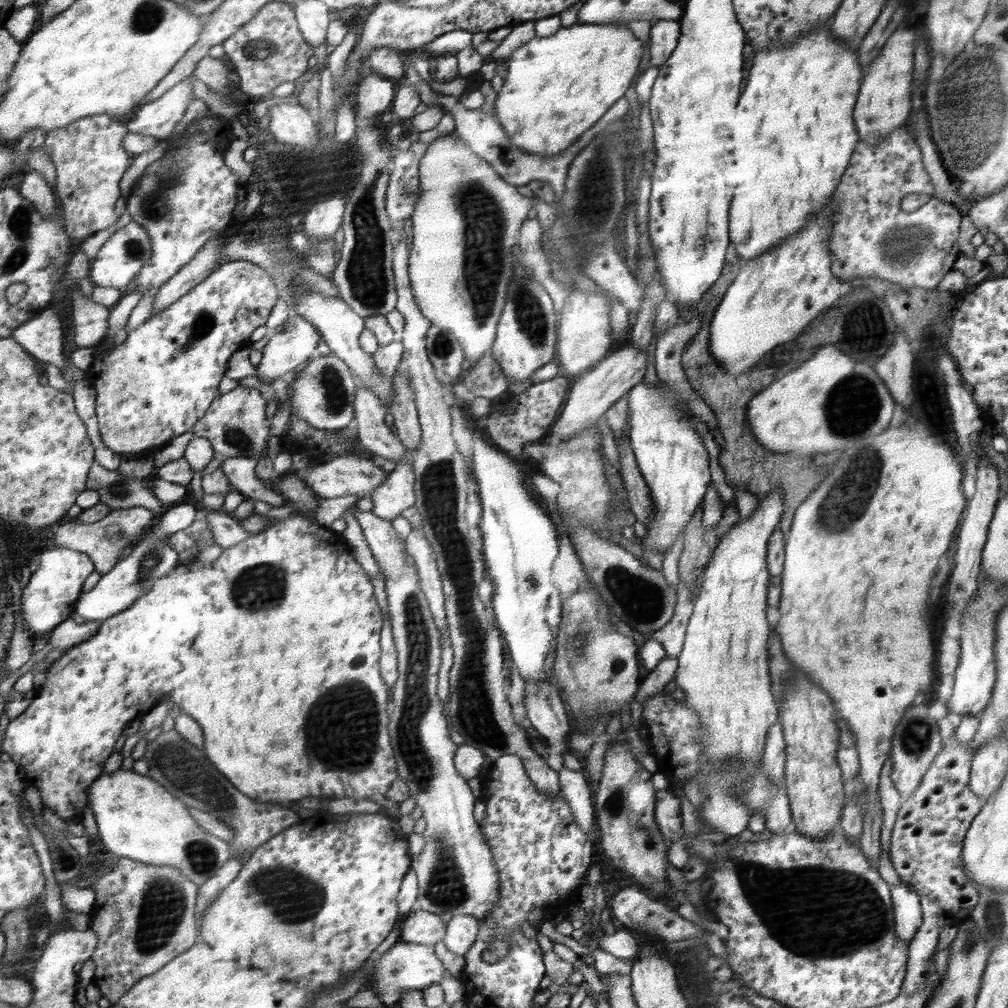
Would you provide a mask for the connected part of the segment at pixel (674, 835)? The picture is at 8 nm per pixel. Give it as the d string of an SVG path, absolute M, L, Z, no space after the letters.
M660 789L656 807L656 820L667 842L678 842L682 829L681 800L668 789Z

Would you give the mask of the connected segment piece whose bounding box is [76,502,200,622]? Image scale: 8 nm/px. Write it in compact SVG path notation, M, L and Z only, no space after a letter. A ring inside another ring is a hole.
M180 502L172 506L168 512L161 515L156 526L133 547L131 555L126 557L113 572L106 574L102 580L89 592L81 596L76 610L86 621L106 621L119 615L127 608L134 607L144 598L155 584L165 576L176 571L180 561L180 551L169 542L169 538L177 532L190 528L200 516L200 511L194 504Z

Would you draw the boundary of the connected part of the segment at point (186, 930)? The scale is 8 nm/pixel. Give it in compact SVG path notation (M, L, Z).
M109 854L110 857L105 860L105 865L108 867L108 872L104 873L101 878L98 878L90 886L97 893L98 904L97 907L90 913L92 919L91 925L92 929L100 936L100 946L96 950L93 956L93 961L97 964L97 976L95 979L95 985L98 986L102 992L102 996L107 997L111 1000L113 1006L122 1002L124 996L134 988L142 978L150 976L151 974L157 974L163 971L163 969L170 964L173 960L176 960L184 952L191 951L193 947L198 944L201 940L201 930L198 924L198 918L196 918L196 904L199 900L199 892L201 885L194 882L189 876L184 874L184 871L180 870L178 867L170 866L156 866L155 864L141 863L140 861L129 859L128 857L119 857L118 855Z

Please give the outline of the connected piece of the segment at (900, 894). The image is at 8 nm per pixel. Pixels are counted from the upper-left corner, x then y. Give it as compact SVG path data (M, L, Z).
M901 882L891 886L891 899L894 901L896 937L911 942L923 924L919 893Z

